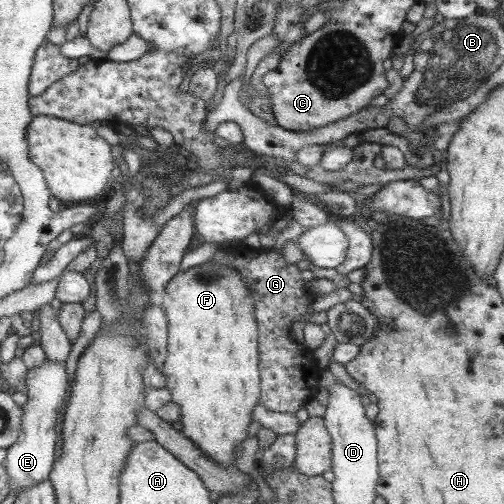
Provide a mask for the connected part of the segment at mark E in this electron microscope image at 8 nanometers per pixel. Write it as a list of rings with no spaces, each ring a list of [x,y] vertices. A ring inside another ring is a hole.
[[[46,358],[45,362],[35,368],[27,370],[25,376],[26,402],[21,407],[21,426],[19,436],[11,446],[5,449],[4,464],[7,470],[7,480],[11,482],[11,492],[15,497],[27,486],[35,486],[47,479],[54,468],[53,454],[55,453],[55,423],[66,389],[69,387],[65,362],[55,362]]]

